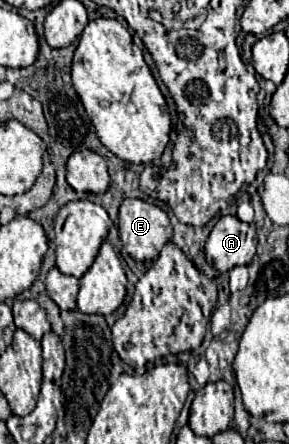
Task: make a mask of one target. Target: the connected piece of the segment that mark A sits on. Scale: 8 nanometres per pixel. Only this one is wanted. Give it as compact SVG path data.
M221 216L205 244L205 258L215 270L229 272L235 266L249 264L255 248L257 236L253 224L245 224L235 216Z

